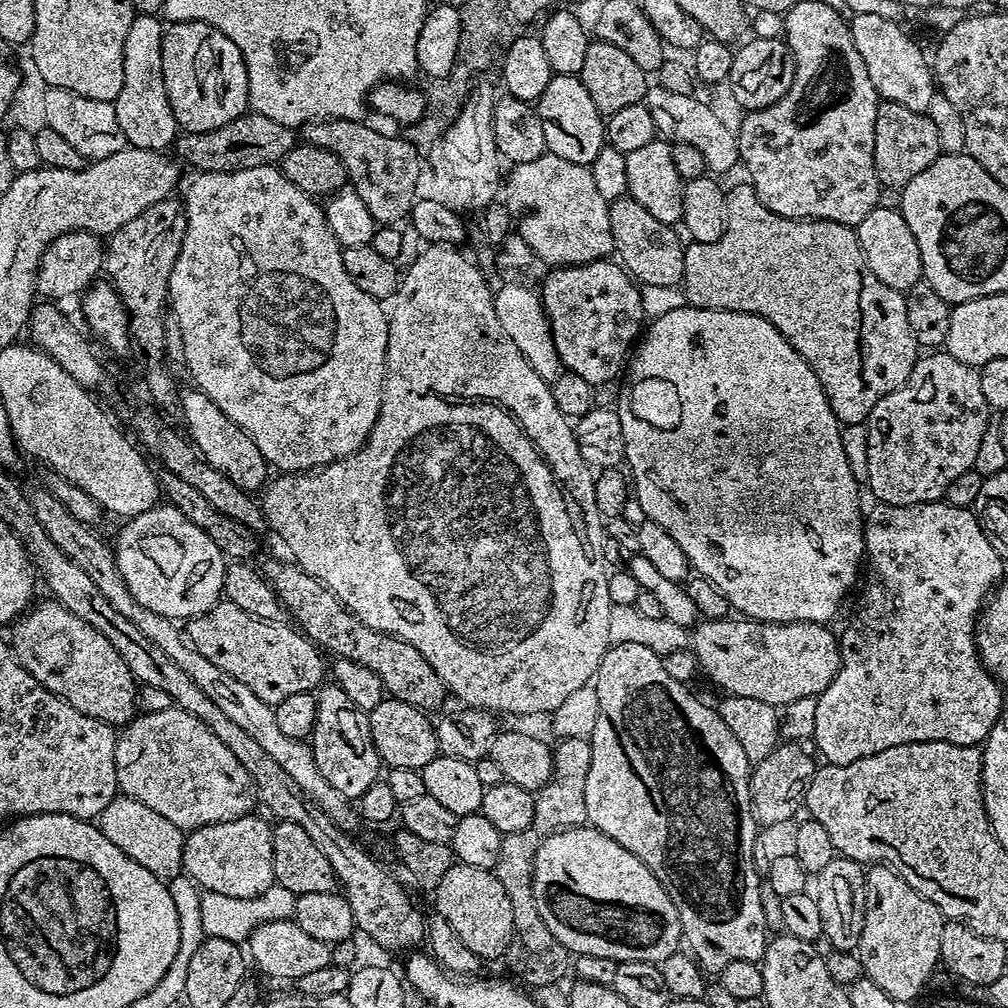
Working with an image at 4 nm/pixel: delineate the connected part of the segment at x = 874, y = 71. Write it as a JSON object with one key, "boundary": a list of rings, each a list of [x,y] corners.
{"boundary":[[[856,14],[851,17],[850,27],[854,46],[866,62],[866,74],[874,82],[874,90],[881,101],[898,102],[915,112],[927,112],[930,98],[938,94],[933,65],[924,52],[899,28],[900,24],[877,14]]]}

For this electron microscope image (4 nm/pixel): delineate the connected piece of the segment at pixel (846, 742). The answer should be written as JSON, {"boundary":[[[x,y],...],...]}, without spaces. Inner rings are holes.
{"boundary":[[[933,502],[933,503],[931,503],[931,504],[911,504],[911,505],[910,505],[910,506],[894,506],[894,505],[893,505],[893,504],[882,504],[882,503],[877,503],[877,504],[876,504],[876,505],[875,505],[875,506],[872,506],[872,507],[876,507],[876,508],[872,508],[872,509],[870,509],[870,510],[869,510],[869,512],[868,512],[868,509],[867,509],[867,512],[866,512],[866,515],[865,515],[865,516],[864,516],[864,555],[865,555],[865,557],[866,557],[866,571],[865,571],[865,572],[864,572],[864,573],[863,573],[863,576],[862,576],[862,584],[863,584],[863,580],[864,580],[864,593],[862,593],[862,594],[861,594],[861,596],[860,596],[860,601],[858,601],[858,602],[857,602],[857,604],[856,604],[856,613],[854,613],[854,614],[853,614],[853,616],[852,616],[852,621],[850,621],[850,622],[849,622],[849,624],[848,624],[848,629],[846,629],[846,630],[845,630],[845,632],[844,632],[844,636],[843,636],[843,634],[842,634],[842,635],[841,635],[841,636],[840,636],[840,637],[839,637],[839,647],[840,647],[840,668],[839,668],[839,670],[837,670],[837,676],[836,676],[836,677],[835,677],[835,678],[833,678],[833,681],[832,681],[832,682],[830,682],[830,684],[829,684],[829,685],[828,685],[828,686],[826,686],[826,688],[825,688],[825,690],[824,690],[824,692],[823,692],[823,693],[821,693],[821,694],[820,694],[820,695],[819,695],[819,696],[817,696],[817,697],[816,697],[816,709],[815,709],[815,710],[814,710],[814,743],[816,743],[816,748],[817,748],[817,749],[816,749],[816,748],[815,748],[815,751],[816,751],[816,752],[817,752],[817,753],[819,753],[819,752],[818,752],[818,751],[820,751],[820,752],[821,752],[821,754],[822,754],[822,755],[824,755],[824,756],[825,756],[825,757],[824,757],[824,758],[823,758],[823,759],[824,759],[824,760],[825,760],[825,761],[827,761],[827,763],[830,763],[830,764],[849,764],[849,763],[850,763],[850,762],[858,762],[858,758],[866,758],[866,757],[867,757],[867,756],[869,756],[869,755],[870,755],[870,754],[878,754],[878,753],[879,753],[879,752],[881,752],[881,751],[882,751],[882,750],[890,750],[890,746],[906,746],[906,745],[907,745],[907,744],[909,744],[909,743],[910,743],[910,742],[954,742],[954,743],[955,743],[955,744],[957,744],[957,745],[958,745],[958,746],[980,746],[980,745],[983,745],[983,743],[984,743],[984,740],[985,740],[985,738],[986,738],[986,737],[987,737],[987,736],[988,736],[988,735],[989,735],[989,734],[990,734],[990,730],[991,730],[991,729],[992,729],[992,727],[994,727],[994,725],[996,725],[996,723],[997,723],[997,722],[998,722],[998,721],[999,721],[999,720],[1000,720],[1000,719],[1001,719],[1001,716],[1002,716],[1002,713],[1000,713],[1000,711],[1002,711],[1002,710],[1003,710],[1003,708],[1004,708],[1004,696],[1006,696],[1006,692],[1005,692],[1005,689],[1003,689],[1003,688],[1001,688],[1001,687],[1000,687],[1000,683],[999,683],[999,682],[998,682],[998,681],[996,681],[996,679],[994,679],[994,677],[992,677],[992,675],[990,675],[990,673],[988,673],[988,669],[987,669],[987,668],[985,668],[985,667],[984,667],[984,665],[983,665],[983,664],[981,664],[981,662],[980,662],[980,654],[979,654],[979,652],[977,652],[977,651],[976,651],[976,629],[977,629],[977,627],[978,627],[978,617],[979,617],[979,616],[980,616],[980,615],[981,615],[981,612],[982,612],[982,605],[983,605],[983,604],[984,604],[984,603],[985,603],[985,601],[987,601],[987,600],[988,600],[988,599],[989,599],[989,596],[990,596],[990,593],[991,593],[991,592],[992,592],[992,591],[993,591],[993,588],[994,588],[994,586],[995,586],[995,585],[997,585],[997,584],[999,584],[999,583],[1000,583],[1000,581],[1001,581],[1001,579],[1002,579],[1002,577],[1003,577],[1003,576],[1004,576],[1004,575],[1005,575],[1005,572],[1004,572],[1004,564],[1003,564],[1003,562],[1002,562],[1002,561],[1000,561],[1000,556],[999,556],[999,554],[998,554],[998,553],[996,553],[996,548],[995,548],[995,546],[994,546],[994,545],[992,545],[992,543],[994,543],[994,540],[993,540],[993,537],[992,537],[992,536],[991,536],[991,535],[989,535],[989,533],[988,533],[988,532],[987,532],[987,531],[986,531],[986,528],[985,528],[985,525],[983,525],[983,524],[981,524],[981,523],[980,523],[980,521],[979,521],[979,520],[977,520],[977,518],[976,518],[976,513],[975,513],[975,511],[973,511],[973,509],[972,509],[972,508],[959,508],[959,507],[958,507],[958,506],[954,506],[954,505],[953,505],[953,504],[950,504],[950,503],[947,503],[947,502]]]}

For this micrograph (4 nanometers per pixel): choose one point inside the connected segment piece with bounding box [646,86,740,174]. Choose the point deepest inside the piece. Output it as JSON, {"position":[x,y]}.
{"position":[679,118]}

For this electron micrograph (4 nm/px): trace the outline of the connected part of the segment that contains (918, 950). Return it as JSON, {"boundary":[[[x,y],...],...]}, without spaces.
{"boundary":[[[873,864],[864,876],[864,917],[860,920],[860,965],[874,986],[886,990],[890,999],[912,1000],[941,963],[942,930],[946,923],[934,902],[914,890],[885,864]]]}

